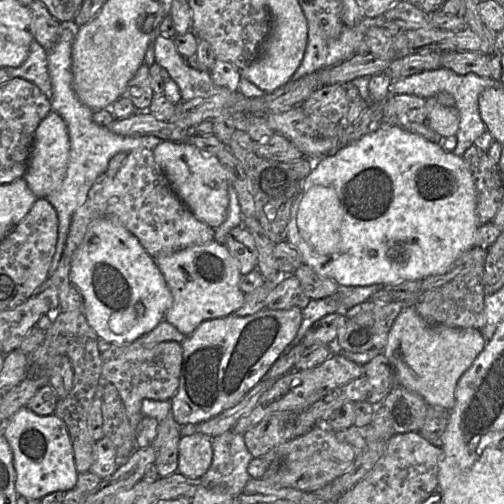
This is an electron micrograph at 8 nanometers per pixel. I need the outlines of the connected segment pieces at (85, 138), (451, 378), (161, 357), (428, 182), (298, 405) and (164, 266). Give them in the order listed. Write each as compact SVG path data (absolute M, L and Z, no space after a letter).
M73 20L61 22L59 38L53 48L47 51L48 71L52 84L51 109L64 120L70 140L68 166L62 184L57 191L45 197L55 208L58 216L58 239L48 270L48 278L55 273L59 265L74 212L85 203L91 187L98 177L106 172L110 159L118 153L128 154L136 149L152 151L161 142L155 136L120 136L112 133L107 127L93 122L94 112L79 101L73 89L72 46L77 29L78 26Z
M410 306L395 319L382 354L393 367L398 385L416 392L428 405L450 411L455 405L455 389L459 378L481 353L485 344L480 330L429 324L414 306Z
M175 341L161 342L152 347L134 343L111 344L101 353L101 360L101 376L117 388L133 432L137 431L144 417L141 412L143 399L170 401L177 392L182 368L182 346Z
M381 125L334 154L314 162L311 172L291 205L287 240L299 249L304 264L310 266L319 277L329 278L338 286L390 285L411 280L422 281L431 275L444 273L461 254L474 247L475 233L480 226L476 207L475 182L463 157L447 152L438 144L397 125Z
M334 353L322 364L306 369L294 370L275 379L271 387L259 398L255 407L242 416L231 428L234 433L244 434L267 416L282 411L303 411L336 388L364 376L363 365L349 360L345 355Z
M213 240L167 256L157 256L154 261L173 296L173 304L164 320L185 336L206 320L234 315L244 303L245 294L239 287L241 274L238 263L224 244Z

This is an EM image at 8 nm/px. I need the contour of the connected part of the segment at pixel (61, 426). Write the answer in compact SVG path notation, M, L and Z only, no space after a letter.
M22 407L2 426L9 443L16 470L15 488L19 496L42 499L55 491L68 491L76 486L78 472L74 451L65 422L56 415L40 416Z

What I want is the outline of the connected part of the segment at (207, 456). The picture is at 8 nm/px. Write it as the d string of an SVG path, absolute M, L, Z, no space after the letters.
M200 433L183 435L178 446L177 472L189 478L201 478L212 463L211 439Z

